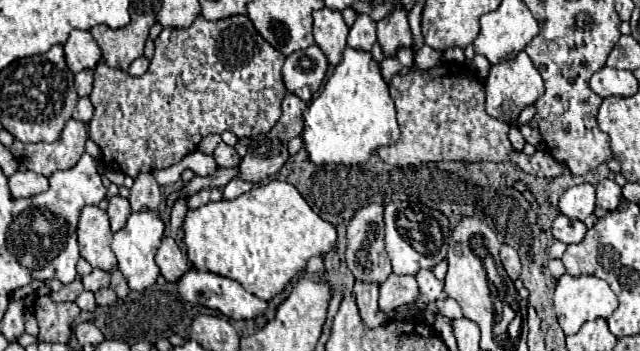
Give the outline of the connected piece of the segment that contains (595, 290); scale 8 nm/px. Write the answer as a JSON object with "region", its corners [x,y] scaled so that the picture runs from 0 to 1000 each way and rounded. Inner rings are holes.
{"region":[[[880,781],[870,798],[867,838],[864,838],[864,872],[873,912],[873,929],[883,952],[902,952],[905,934],[930,906],[952,906],[955,889],[964,877],[964,843],[952,821],[952,809],[933,786],[889,786]]]}

